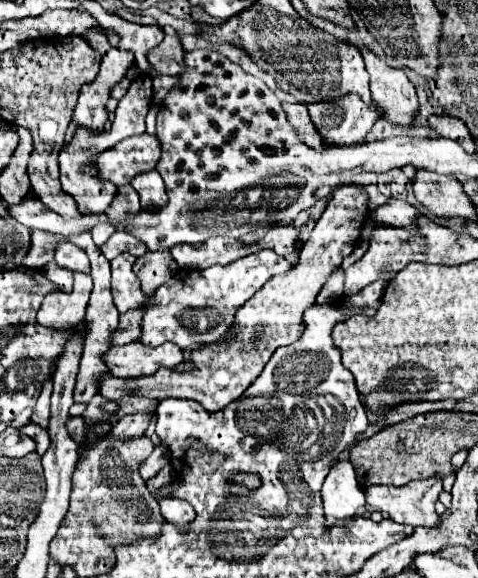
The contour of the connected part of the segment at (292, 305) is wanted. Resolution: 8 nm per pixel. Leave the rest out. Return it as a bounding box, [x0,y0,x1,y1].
[97,187,369,411]

